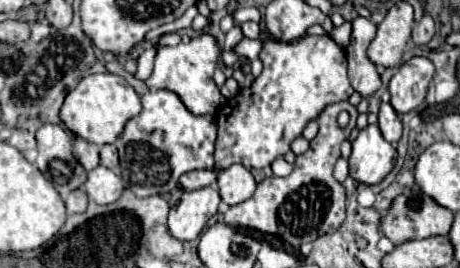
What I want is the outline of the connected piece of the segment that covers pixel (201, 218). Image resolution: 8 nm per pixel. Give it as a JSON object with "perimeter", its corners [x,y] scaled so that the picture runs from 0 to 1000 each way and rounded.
{"perimeter":[[[441,698],[415,720],[398,720],[380,795],[367,795],[367,862],[389,899],[428,892],[450,825],[472,795],[480,757],[476,713]]]}

